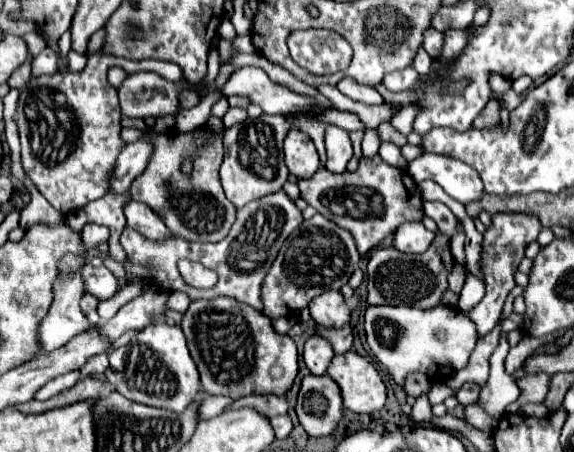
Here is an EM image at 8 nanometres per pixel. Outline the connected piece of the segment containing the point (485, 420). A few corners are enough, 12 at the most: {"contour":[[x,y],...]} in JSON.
{"contour":[[468,405],[465,421],[477,430],[493,432],[497,420],[481,407]]}

